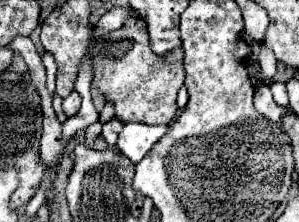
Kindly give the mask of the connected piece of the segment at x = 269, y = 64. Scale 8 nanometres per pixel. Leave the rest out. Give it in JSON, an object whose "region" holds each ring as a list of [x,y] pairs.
{"region":[[[261,46],[261,54],[259,54],[257,62],[261,64],[263,82],[265,82],[265,84],[269,84],[269,82],[271,82],[271,76],[275,74],[275,64],[277,64],[277,60],[275,60],[275,54],[273,54],[273,52],[271,52],[267,46]]]}

